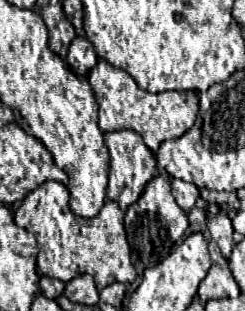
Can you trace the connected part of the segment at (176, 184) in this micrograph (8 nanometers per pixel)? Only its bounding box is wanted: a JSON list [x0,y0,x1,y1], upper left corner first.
[171,180,199,212]

